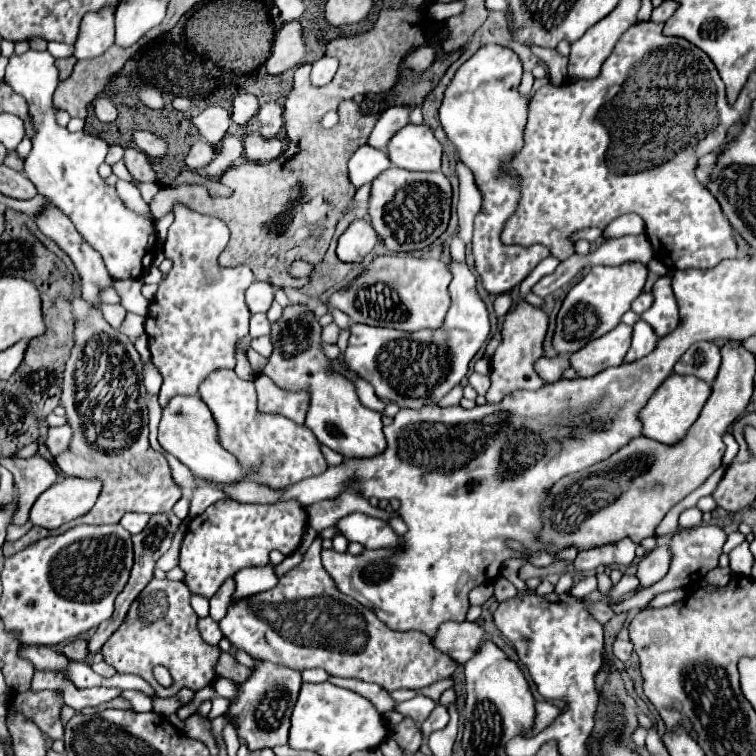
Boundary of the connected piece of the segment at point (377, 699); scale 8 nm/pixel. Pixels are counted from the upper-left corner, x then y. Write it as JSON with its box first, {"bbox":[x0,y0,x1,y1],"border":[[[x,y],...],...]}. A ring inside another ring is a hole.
{"bbox":[330,678,396,714],"border":[[[330,678],[330,682],[336,684],[336,686],[344,686],[344,688],[356,692],[356,694],[368,698],[368,700],[376,706],[376,710],[378,710],[380,714],[392,710],[394,704],[396,704],[396,702],[390,698],[390,694],[388,694],[384,688],[376,686],[376,684],[366,684],[366,682],[362,682],[362,680],[346,680],[346,678]]]}

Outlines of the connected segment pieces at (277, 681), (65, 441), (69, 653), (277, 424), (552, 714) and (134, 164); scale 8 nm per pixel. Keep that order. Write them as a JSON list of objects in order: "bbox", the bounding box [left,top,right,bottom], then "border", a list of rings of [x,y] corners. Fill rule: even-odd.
[{"bbox":[228,662,302,750],"border":[[[258,662],[252,676],[238,686],[238,698],[230,702],[228,714],[232,722],[238,724],[238,734],[244,738],[250,750],[274,748],[278,744],[288,744],[290,730],[290,714],[294,702],[298,698],[302,678],[298,670],[290,670],[284,666],[274,666],[272,662]]]},{"bbox":[44,426,72,456],"border":[[[60,426],[60,428],[50,428],[44,444],[46,444],[46,448],[50,450],[52,456],[58,456],[64,450],[68,450],[70,440],[72,440],[72,428],[70,426]]]},{"bbox":[62,640,88,660],"border":[[[74,640],[74,642],[64,644],[62,654],[64,654],[68,660],[84,660],[84,658],[88,656],[88,654],[86,654],[86,640]]]},{"bbox":[200,370,328,488],"border":[[[216,370],[200,388],[202,400],[212,408],[222,446],[230,450],[244,466],[254,466],[250,480],[286,488],[302,478],[322,474],[328,464],[318,448],[314,434],[282,414],[264,414],[258,410],[252,382],[244,382],[233,370]]]},{"bbox":[528,700,562,736],"border":[[[548,700],[538,702],[538,704],[536,704],[536,710],[538,710],[538,720],[536,720],[536,726],[534,726],[532,734],[528,734],[528,736],[538,734],[540,730],[544,730],[546,726],[550,726],[550,724],[552,724],[560,714],[562,714],[562,710],[560,710],[556,704],[548,702]]]},{"bbox":[124,146,156,182],"border":[[[126,146],[126,150],[124,150],[124,162],[126,162],[130,174],[142,174],[144,182],[156,182],[156,172],[154,172],[154,168],[148,162],[148,156],[144,152]]]}]

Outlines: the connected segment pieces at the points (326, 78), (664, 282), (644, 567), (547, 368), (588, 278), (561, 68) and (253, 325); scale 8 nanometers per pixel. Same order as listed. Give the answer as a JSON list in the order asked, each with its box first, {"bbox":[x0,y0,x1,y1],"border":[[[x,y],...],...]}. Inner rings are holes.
[{"bbox":[312,56,338,86],"border":[[[330,56],[320,58],[320,60],[312,66],[312,82],[314,82],[316,86],[328,84],[328,82],[334,78],[336,68],[338,68],[338,60],[336,60],[336,58],[330,58]]]},{"bbox":[642,276,680,338],"border":[[[666,276],[658,278],[652,288],[652,294],[654,294],[654,304],[650,306],[650,310],[646,310],[642,314],[642,320],[652,326],[652,330],[656,332],[658,338],[664,338],[670,332],[674,332],[674,326],[678,326],[678,322],[680,322],[670,278],[666,278]]]},{"bbox":[636,546,670,588],"border":[[[658,546],[658,548],[654,548],[648,556],[644,556],[644,558],[638,562],[636,578],[640,580],[640,586],[642,586],[642,588],[648,588],[648,586],[652,586],[654,582],[658,582],[658,580],[668,572],[668,566],[670,566],[668,546]]]},{"bbox":[534,355,570,384],"border":[[[558,355],[553,358],[541,357],[540,360],[536,360],[534,368],[546,384],[555,382],[562,377],[565,370],[570,368],[569,357],[566,355]]]},{"bbox":[552,262,648,354],"border":[[[630,262],[626,266],[592,266],[590,272],[568,292],[558,312],[558,322],[552,338],[552,346],[558,354],[574,354],[584,348],[588,342],[604,336],[616,328],[622,320],[622,314],[630,308],[634,296],[644,288],[648,268],[640,262]]]},{"bbox":[526,46,568,86],"border":[[[528,46],[526,48],[530,52],[534,52],[548,68],[548,76],[550,76],[550,82],[552,86],[562,86],[568,78],[566,74],[566,66],[568,66],[568,58],[562,56],[556,48],[538,48],[538,46]]]},{"bbox":[250,314,270,336],"border":[[[252,314],[252,318],[250,318],[250,334],[254,334],[254,336],[270,334],[270,322],[268,322],[266,314]]]}]

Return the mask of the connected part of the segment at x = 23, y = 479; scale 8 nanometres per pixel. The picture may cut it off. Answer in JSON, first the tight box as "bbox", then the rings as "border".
{"bbox":[3,454,58,524],"border":[[[38,454],[30,458],[8,457],[3,466],[12,473],[18,494],[22,494],[22,506],[18,506],[18,518],[14,518],[14,524],[24,524],[28,520],[32,504],[56,482],[58,472],[48,460]]]}

